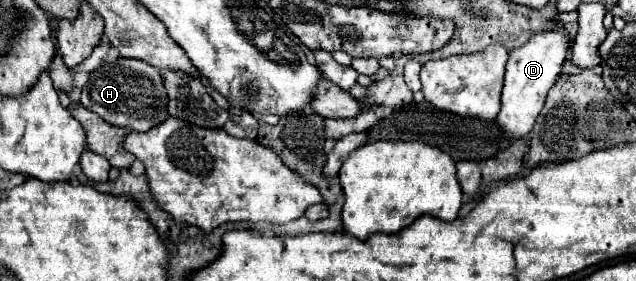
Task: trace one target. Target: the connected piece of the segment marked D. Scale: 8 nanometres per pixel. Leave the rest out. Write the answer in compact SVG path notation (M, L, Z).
M542 32L532 36L528 44L522 48L516 48L510 52L510 58L506 62L506 76L504 76L504 88L502 88L502 108L496 116L498 130L502 132L504 140L516 142L524 138L540 114L546 94L556 82L556 76L562 72L562 64L566 60L568 52L568 38L560 32Z

